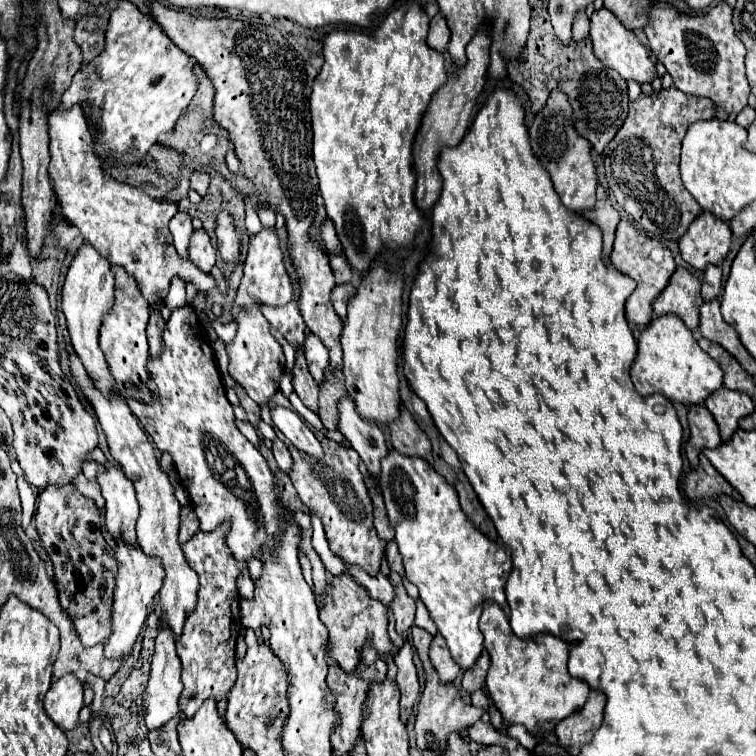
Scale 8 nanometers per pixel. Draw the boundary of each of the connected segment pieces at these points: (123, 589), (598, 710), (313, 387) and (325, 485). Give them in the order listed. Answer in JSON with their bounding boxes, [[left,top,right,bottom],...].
[[105,544,165,660],[555,692,605,748],[293,350,319,414],[277,432,387,576]]

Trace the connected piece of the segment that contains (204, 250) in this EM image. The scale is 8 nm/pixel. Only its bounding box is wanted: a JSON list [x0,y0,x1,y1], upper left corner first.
[189,228,215,274]

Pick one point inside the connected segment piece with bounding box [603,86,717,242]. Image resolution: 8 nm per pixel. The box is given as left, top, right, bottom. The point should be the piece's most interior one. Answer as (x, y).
(642, 162)

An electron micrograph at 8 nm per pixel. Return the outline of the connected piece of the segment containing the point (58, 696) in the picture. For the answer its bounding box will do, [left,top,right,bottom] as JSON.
[43,674,83,730]

